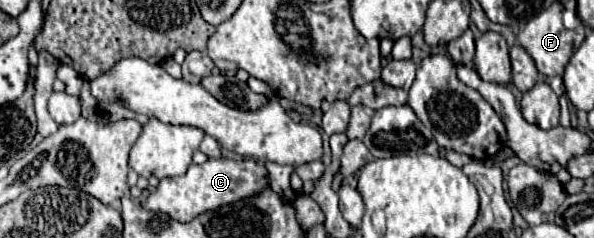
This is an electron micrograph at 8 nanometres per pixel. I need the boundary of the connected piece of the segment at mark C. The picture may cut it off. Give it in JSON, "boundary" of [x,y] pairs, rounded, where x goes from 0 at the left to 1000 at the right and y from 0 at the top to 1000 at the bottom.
{"boundary":[[[348,668],[338,693],[322,693],[311,735],[305,744],[288,744],[288,752],[271,752],[264,794],[251,811],[251,828],[241,845],[241,878],[261,887],[261,895],[278,895],[295,929],[322,929],[332,903],[365,878],[372,861],[396,853],[402,836],[423,828],[439,811],[449,786],[449,710],[436,693],[426,668]]]}

